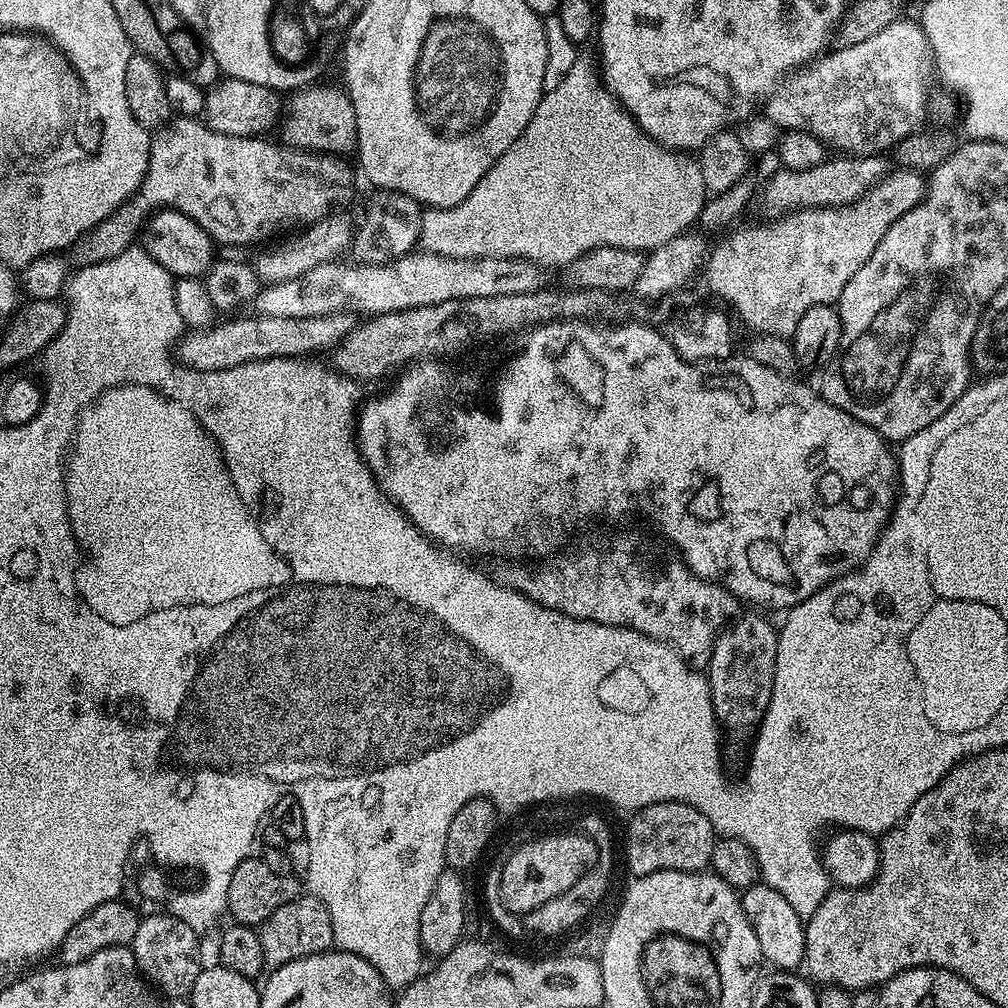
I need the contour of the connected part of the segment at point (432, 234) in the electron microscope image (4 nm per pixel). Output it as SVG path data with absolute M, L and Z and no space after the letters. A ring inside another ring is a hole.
M581 55L570 66L570 74L558 86L547 89L538 106L534 110L534 118L522 130L522 134L486 170L486 174L470 190L470 194L461 204L453 208L428 208L420 217L420 239L419 247L425 252L432 252L436 256L445 256L446 258L458 258L459 260L481 260L482 258L522 258L535 264L543 266L545 269L559 269L568 264L574 258L586 254L595 248L602 246L614 246L615 248L625 248L635 252L647 253L653 248L661 248L663 244L668 244L676 236L683 236L689 231L691 224L695 225L700 218L700 211L706 199L706 189L702 178L698 174L698 164L695 159L687 160L687 155L681 154L676 150L669 150L663 144L652 140L641 130L638 122L631 114L621 108L616 97L604 87L603 83L597 82L598 68L588 56Z

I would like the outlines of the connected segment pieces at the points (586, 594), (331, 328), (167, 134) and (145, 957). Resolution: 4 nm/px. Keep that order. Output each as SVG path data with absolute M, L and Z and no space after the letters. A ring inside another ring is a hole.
M620 532L610 537L608 544L601 548L580 548L577 552L568 552L565 556L556 556L546 561L541 568L519 568L512 564L505 570L502 580L507 587L521 592L526 599L538 602L550 610L558 610L579 620L633 628L635 632L671 644L685 661L696 662L692 660L699 656L707 657L711 653L712 645L726 622L737 615L737 597L724 585L695 576L675 548L663 539L652 536L643 536L640 532Z
M338 311L330 313L328 316L318 316L318 317L266 317L261 316L259 318L251 318L252 320L232 320L236 318L228 318L228 320L223 324L223 322L217 323L215 326L210 328L205 328L203 330L192 330L187 333L181 339L178 345L178 359L185 368L193 368L199 372L213 372L214 370L230 370L234 366L242 366L246 362L254 362L255 360L269 360L270 358L308 358L313 354L312 352L324 352L327 353L329 350L336 347L337 344L342 343L346 337L352 333L353 328L356 327L358 320L351 311Z
M200 118L173 119L152 136L148 169L139 190L101 224L85 232L71 245L72 260L77 269L82 269L90 264L101 264L110 258L118 258L118 254L137 243L148 217L165 208L174 208L177 212L194 218L194 222L205 228L213 241L220 243L221 240L224 244L252 244L275 232L284 232L295 224L316 224L333 209L343 209L340 207L350 203L356 192L357 173L354 168L352 173L352 168L346 161L347 159L331 154L290 148L280 142L272 145L268 138L218 134Z
M160 912L157 916L145 915L141 919L138 934L134 934L130 947L137 968L161 993L184 998L191 993L202 967L200 944L196 940L199 940L197 932L190 930L186 922L174 914L167 916Z

